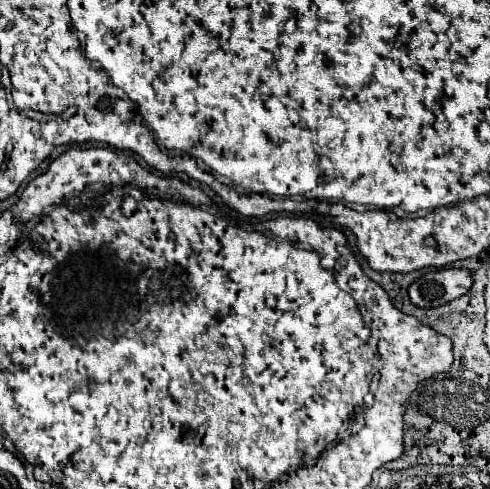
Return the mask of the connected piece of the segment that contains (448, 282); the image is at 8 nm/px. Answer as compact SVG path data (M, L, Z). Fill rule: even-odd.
M441 269L423 275L409 287L411 303L417 307L439 307L469 291L473 277L467 269Z

